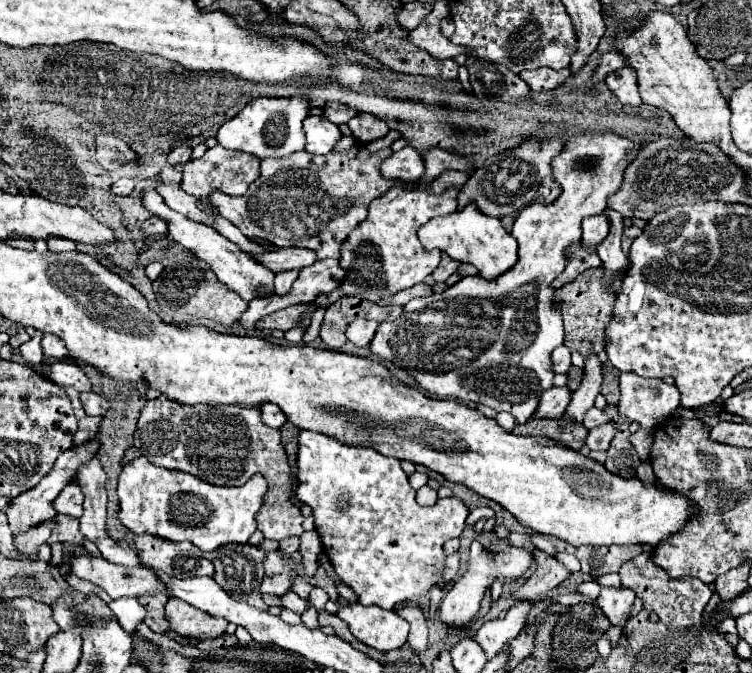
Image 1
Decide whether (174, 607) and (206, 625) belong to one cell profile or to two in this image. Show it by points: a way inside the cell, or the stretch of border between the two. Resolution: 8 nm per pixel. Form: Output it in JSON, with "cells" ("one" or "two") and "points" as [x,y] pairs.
{"cells":"one","points":[[184,625]]}

